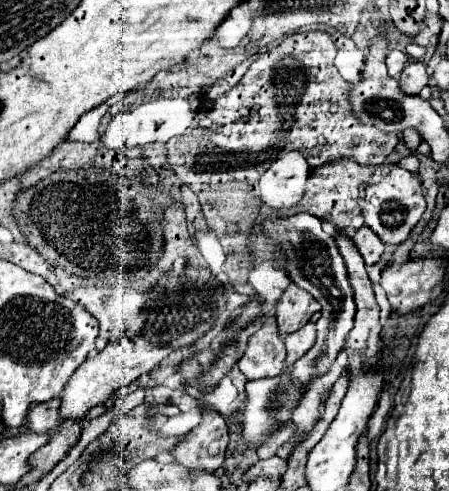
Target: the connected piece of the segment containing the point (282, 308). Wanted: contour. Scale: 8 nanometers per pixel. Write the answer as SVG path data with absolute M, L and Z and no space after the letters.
M290 284L288 290L282 294L282 298L278 300L278 310L276 310L278 332L284 336L292 334L294 330L300 330L306 322L310 322L312 314L320 310L322 306L316 302L312 294L298 288L296 284Z

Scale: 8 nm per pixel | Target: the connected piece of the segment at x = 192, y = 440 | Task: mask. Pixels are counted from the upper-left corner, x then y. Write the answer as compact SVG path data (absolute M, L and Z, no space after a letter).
M202 410L202 422L198 428L190 432L188 438L180 440L180 444L174 448L176 452L176 462L182 466L202 466L206 470L218 470L224 462L226 456L226 446L228 446L228 426L224 418L214 412L214 410Z

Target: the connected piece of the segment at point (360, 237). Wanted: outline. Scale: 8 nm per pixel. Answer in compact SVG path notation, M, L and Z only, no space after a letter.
M362 226L356 232L356 236L352 238L352 242L356 244L356 248L362 254L362 258L364 258L366 264L380 262L380 256L384 252L384 244L382 244L382 240L368 226Z

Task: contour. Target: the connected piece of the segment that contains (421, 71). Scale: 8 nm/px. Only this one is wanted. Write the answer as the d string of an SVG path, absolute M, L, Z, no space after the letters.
M410 62L406 70L402 70L400 74L400 90L404 94L416 96L426 84L428 84L428 74L426 74L426 64L422 62Z

